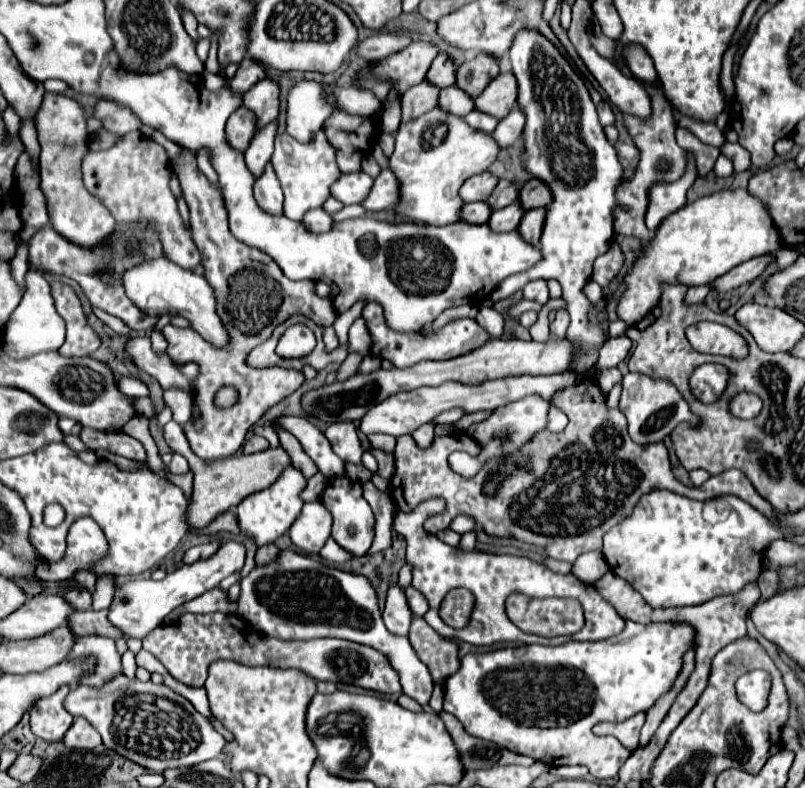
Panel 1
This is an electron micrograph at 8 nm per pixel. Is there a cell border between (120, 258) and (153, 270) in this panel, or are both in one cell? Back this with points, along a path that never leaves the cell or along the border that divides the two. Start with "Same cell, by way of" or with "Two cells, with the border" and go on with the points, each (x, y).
Two cells, with the border (160, 316), (145, 313), (127, 297), (123, 285), (123, 275), (129, 269), (142, 265), (144, 262), (155, 260), (156, 258), (166, 258)

